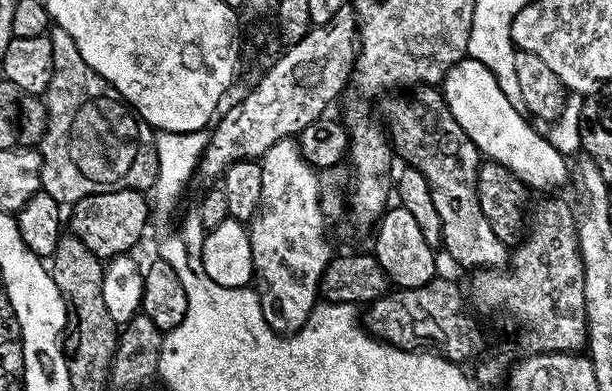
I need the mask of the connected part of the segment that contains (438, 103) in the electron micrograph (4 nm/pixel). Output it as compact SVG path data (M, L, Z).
M417 85L407 91L393 92L380 103L379 116L393 150L399 156L401 153L411 168L422 171L426 183L430 183L430 199L434 199L438 219L442 219L442 249L468 271L499 270L507 266L509 246L504 246L504 237L494 235L494 227L490 227L478 203L476 184L482 154L454 119L441 90L431 85Z

